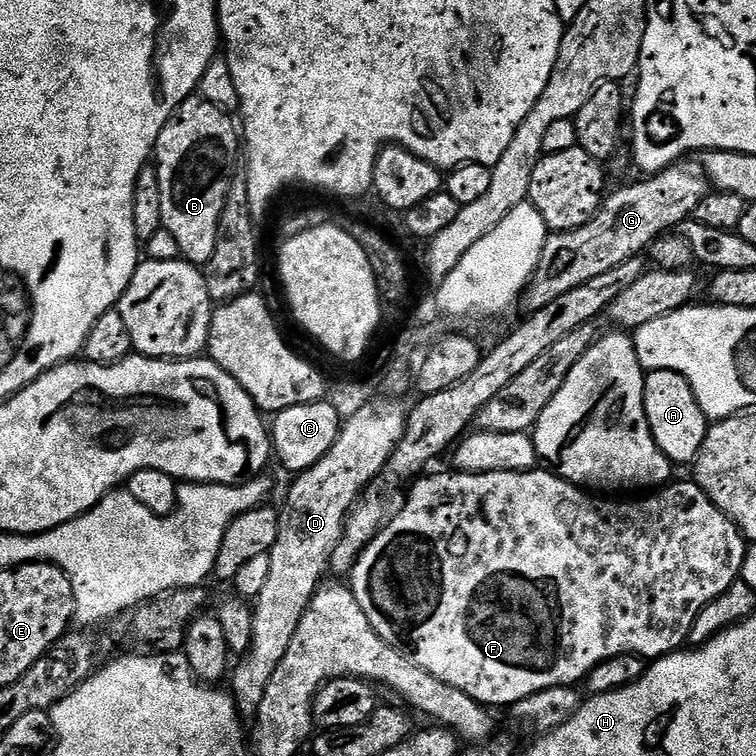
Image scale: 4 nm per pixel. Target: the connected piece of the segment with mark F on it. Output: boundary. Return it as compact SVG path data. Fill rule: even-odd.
M552 470L451 471L440 472L437 476L421 475L411 485L413 488L409 490L404 505L397 512L395 509L391 519L364 547L362 554L357 558L350 573L350 587L358 606L362 606L362 614L366 614L372 629L390 647L404 653L422 670L428 671L442 682L464 691L480 705L511 706L522 698L530 698L547 688L579 685L579 680L581 683L588 672L594 670L594 666L598 666L598 662L606 662L606 658L614 658L618 654L635 654L651 662L659 660L661 656L681 651L688 644L690 626L694 626L698 610L714 602L714 598L718 598L718 594L722 594L726 586L730 586L738 579L741 565L738 552L736 556L738 529L735 524L728 522L725 523L724 536L720 533L721 517L718 515L718 509L695 482L689 484L669 482L641 495L644 496L641 500L599 500L598 497L583 492L588 490L577 486L573 481L565 480Z

